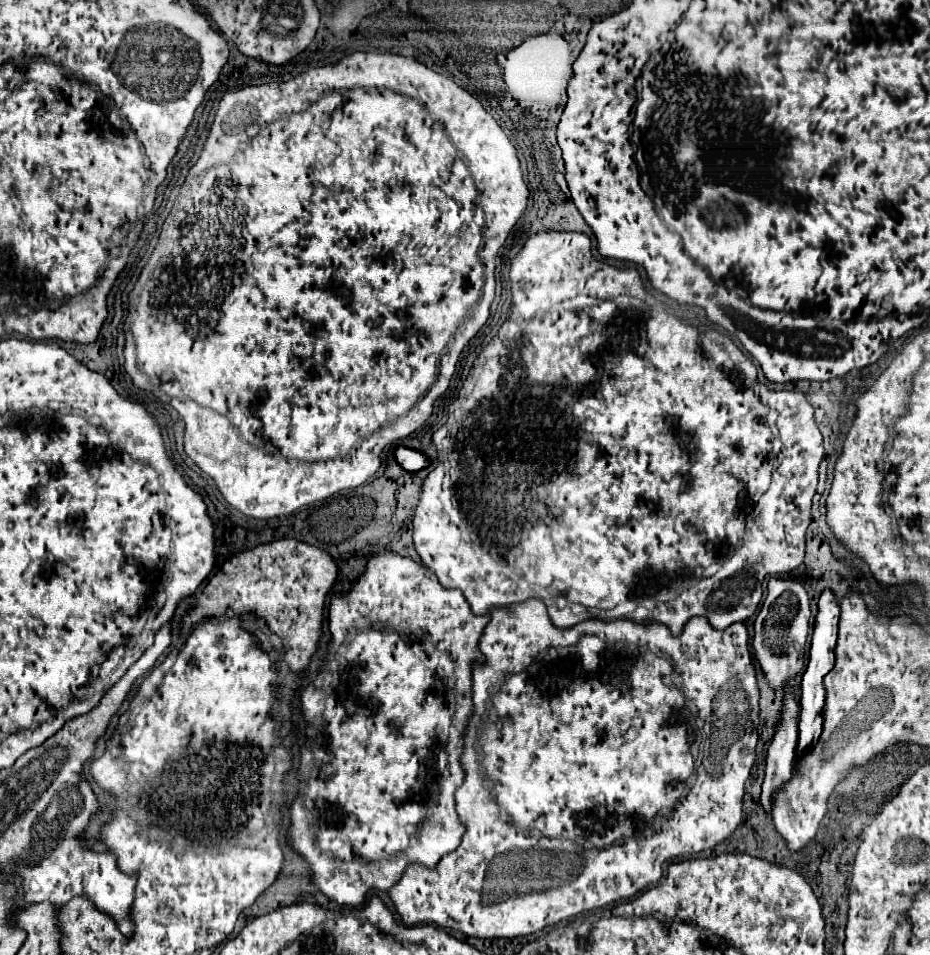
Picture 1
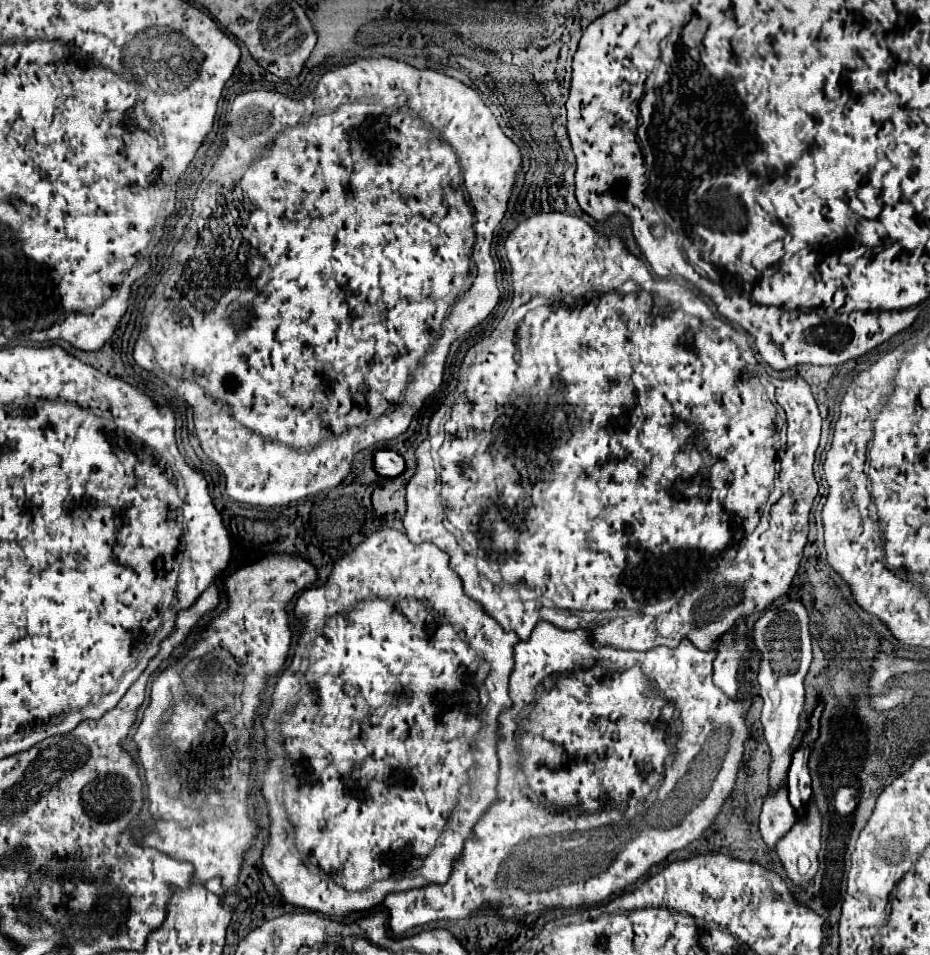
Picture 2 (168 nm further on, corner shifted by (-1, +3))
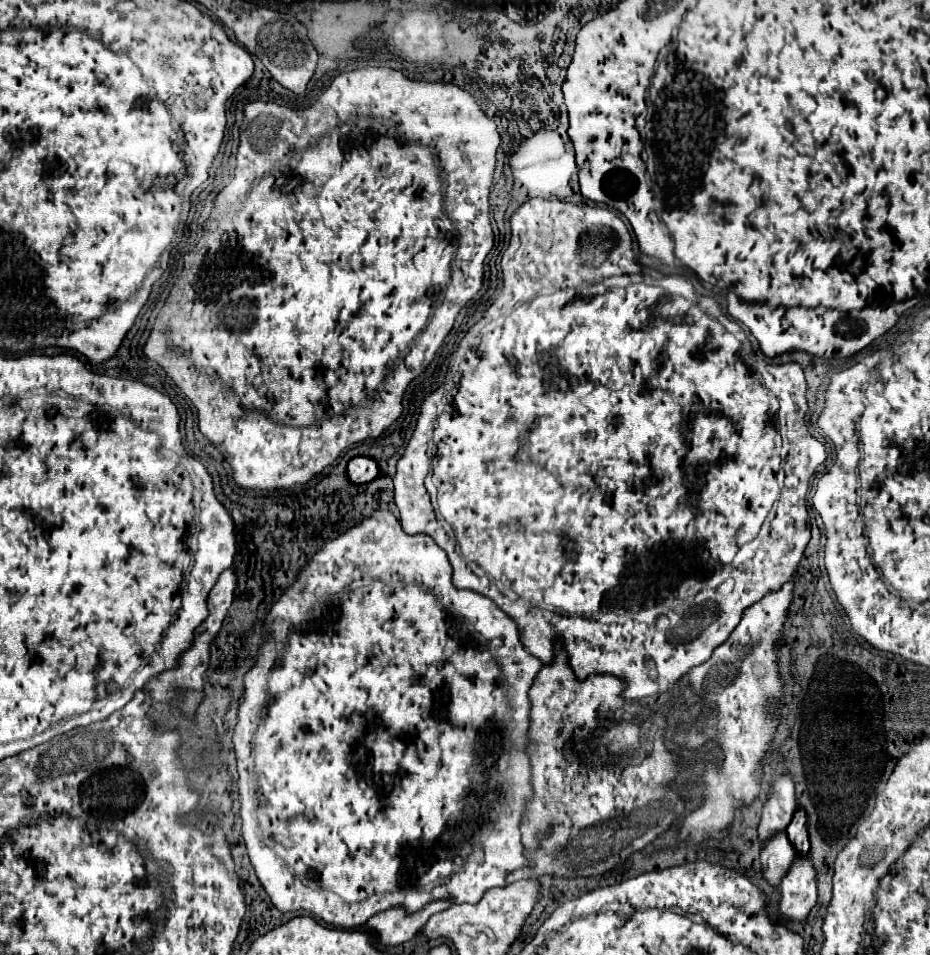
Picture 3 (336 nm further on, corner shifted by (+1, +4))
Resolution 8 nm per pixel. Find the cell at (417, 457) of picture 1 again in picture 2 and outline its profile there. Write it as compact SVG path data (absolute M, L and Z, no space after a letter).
M381 449L373 455L373 465L375 465L375 473L379 473L381 477L397 477L405 469L403 457L387 449Z

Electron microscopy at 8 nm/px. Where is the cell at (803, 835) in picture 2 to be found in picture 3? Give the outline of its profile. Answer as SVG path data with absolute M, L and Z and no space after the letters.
M795 856L781 880L781 916L803 920L817 902L815 866L809 856Z

